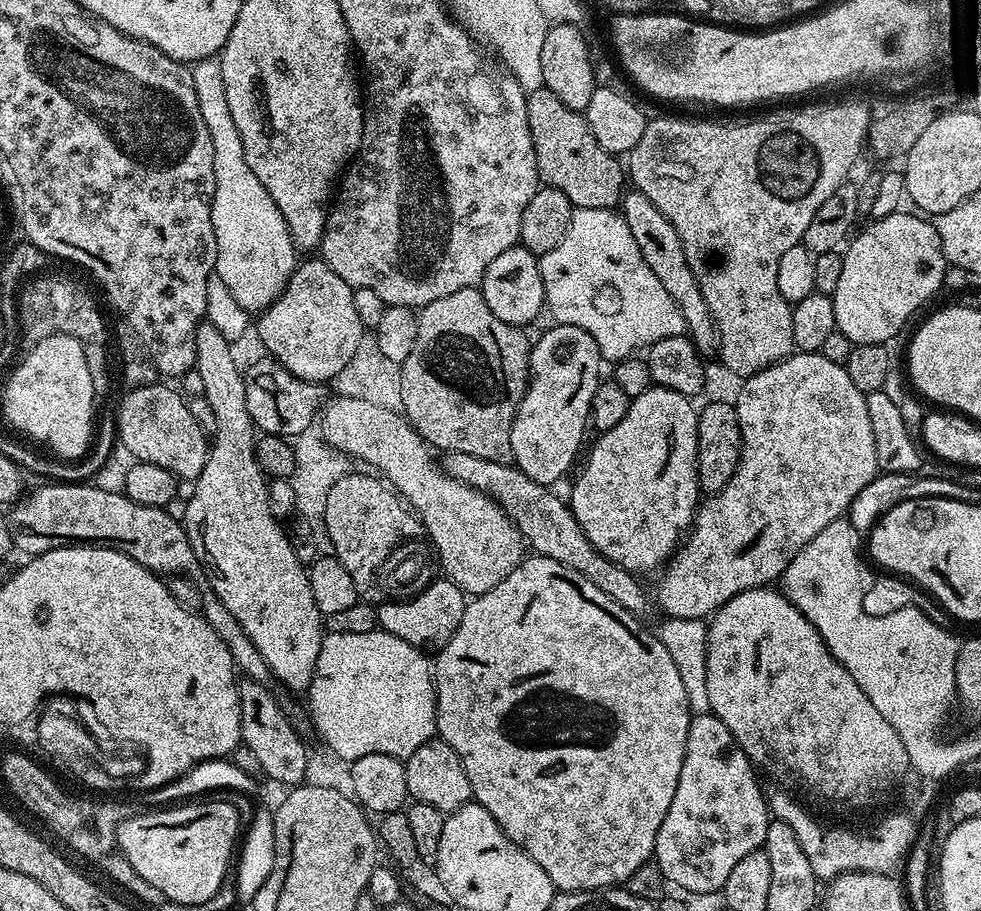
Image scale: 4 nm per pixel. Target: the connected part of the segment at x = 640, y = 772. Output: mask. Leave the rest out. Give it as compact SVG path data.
M532 554L521 560L517 568L510 570L510 574L506 574L506 578L502 578L502 582L498 582L498 586L494 586L494 590L486 590L486 594L471 597L465 603L462 622L458 626L458 630L452 635L450 642L446 642L446 646L439 649L437 656L440 657L434 660L436 731L439 739L446 741L450 750L454 750L454 754L458 754L458 758L462 758L466 778L470 778L472 800L482 805L486 810L490 810L494 822L498 822L502 831L524 853L530 858L534 858L534 862L538 862L538 866L542 866L542 870L546 870L553 889L560 892L594 892L597 888L623 885L634 870L653 859L656 851L656 839L658 838L658 826L662 826L662 818L666 818L666 810L670 810L670 802L674 802L674 790L678 790L678 774L682 774L682 758L686 754L686 734L694 713L688 707L686 689L682 686L682 677L678 674L678 666L674 666L674 658L670 658L666 646L662 646L659 635L653 629L651 632L648 628L651 627L645 626L638 618L634 618L634 614L630 614L625 608L618 606L618 602L614 602L614 598L610 598L610 594L598 590L598 586L594 586L594 582L590 582L590 578L586 578L578 570L570 570L570 566L562 566L562 562L554 562L554 558Z

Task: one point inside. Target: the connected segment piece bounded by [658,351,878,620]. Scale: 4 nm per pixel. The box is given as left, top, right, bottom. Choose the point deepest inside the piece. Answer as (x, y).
(808, 451)

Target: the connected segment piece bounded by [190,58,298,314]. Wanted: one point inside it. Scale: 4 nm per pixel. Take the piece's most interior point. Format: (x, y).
(255, 255)

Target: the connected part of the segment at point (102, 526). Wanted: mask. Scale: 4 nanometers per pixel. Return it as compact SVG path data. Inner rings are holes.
M44 482L41 488L25 495L17 501L9 511L9 523L12 532L13 547L19 552L28 552L29 557L41 556L61 546L68 546L75 542L80 546L99 546L113 548L126 554L142 567L157 574L184 574L197 567L196 555L184 532L184 525L179 519L171 516L171 511L150 506L138 506L123 492L111 493L100 490L92 482Z

